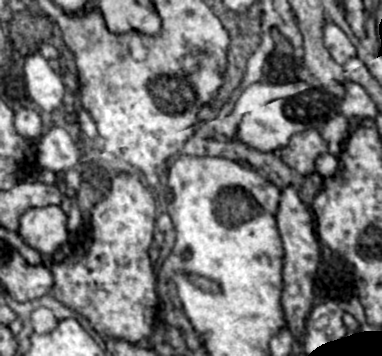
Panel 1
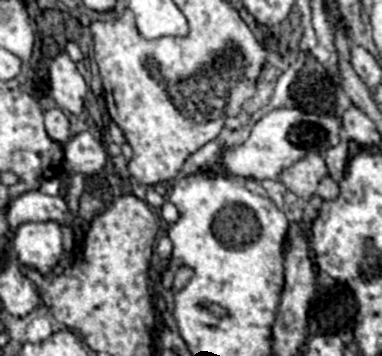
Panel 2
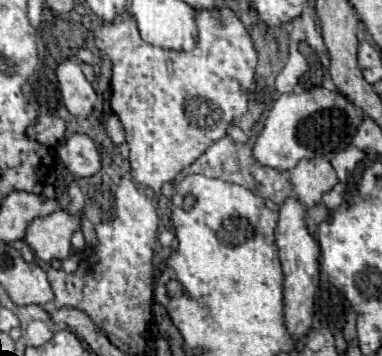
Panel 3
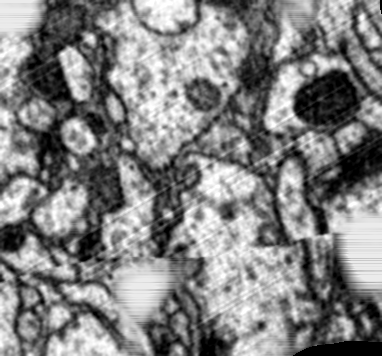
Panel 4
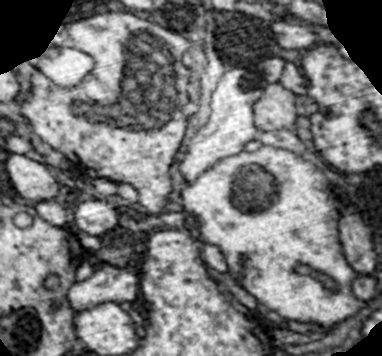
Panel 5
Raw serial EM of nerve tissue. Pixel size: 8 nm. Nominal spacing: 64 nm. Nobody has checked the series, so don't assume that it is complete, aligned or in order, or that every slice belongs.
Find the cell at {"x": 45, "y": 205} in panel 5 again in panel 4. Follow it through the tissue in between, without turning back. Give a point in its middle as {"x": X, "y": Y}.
{"x": 38, "y": 116}

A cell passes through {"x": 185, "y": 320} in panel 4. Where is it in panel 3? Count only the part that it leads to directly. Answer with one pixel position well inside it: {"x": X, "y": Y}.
{"x": 163, "y": 351}

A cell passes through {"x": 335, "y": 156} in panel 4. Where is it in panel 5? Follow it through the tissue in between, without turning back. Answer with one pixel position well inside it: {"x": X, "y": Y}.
{"x": 274, "y": 109}

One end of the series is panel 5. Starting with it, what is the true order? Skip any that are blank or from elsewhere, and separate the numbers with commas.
5, 2, 1, 3, 4

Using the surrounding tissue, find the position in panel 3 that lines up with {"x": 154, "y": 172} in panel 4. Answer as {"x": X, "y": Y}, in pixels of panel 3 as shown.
{"x": 155, "y": 194}

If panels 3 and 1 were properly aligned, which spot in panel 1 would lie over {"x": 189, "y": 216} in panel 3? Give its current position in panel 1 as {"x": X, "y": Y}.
{"x": 186, "y": 197}

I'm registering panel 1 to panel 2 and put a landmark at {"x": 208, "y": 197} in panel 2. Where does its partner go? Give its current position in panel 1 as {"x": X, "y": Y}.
{"x": 204, "y": 176}

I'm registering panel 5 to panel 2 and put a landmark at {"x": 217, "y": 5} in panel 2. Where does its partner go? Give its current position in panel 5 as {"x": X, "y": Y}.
{"x": 109, "y": 23}

